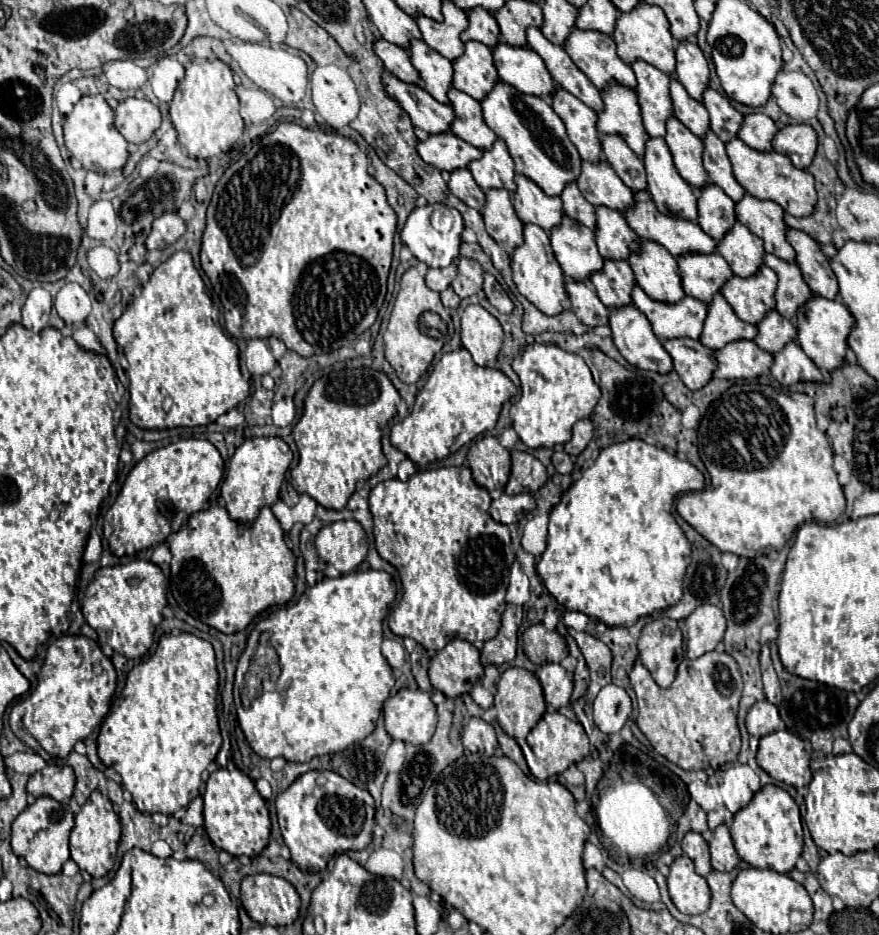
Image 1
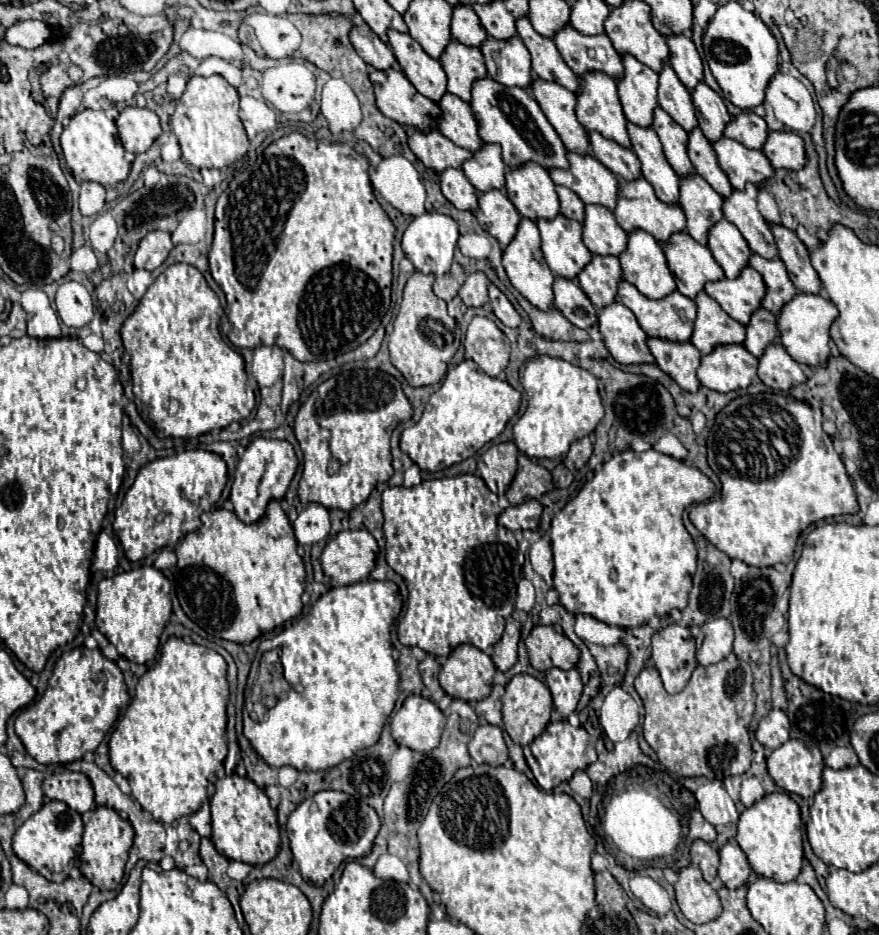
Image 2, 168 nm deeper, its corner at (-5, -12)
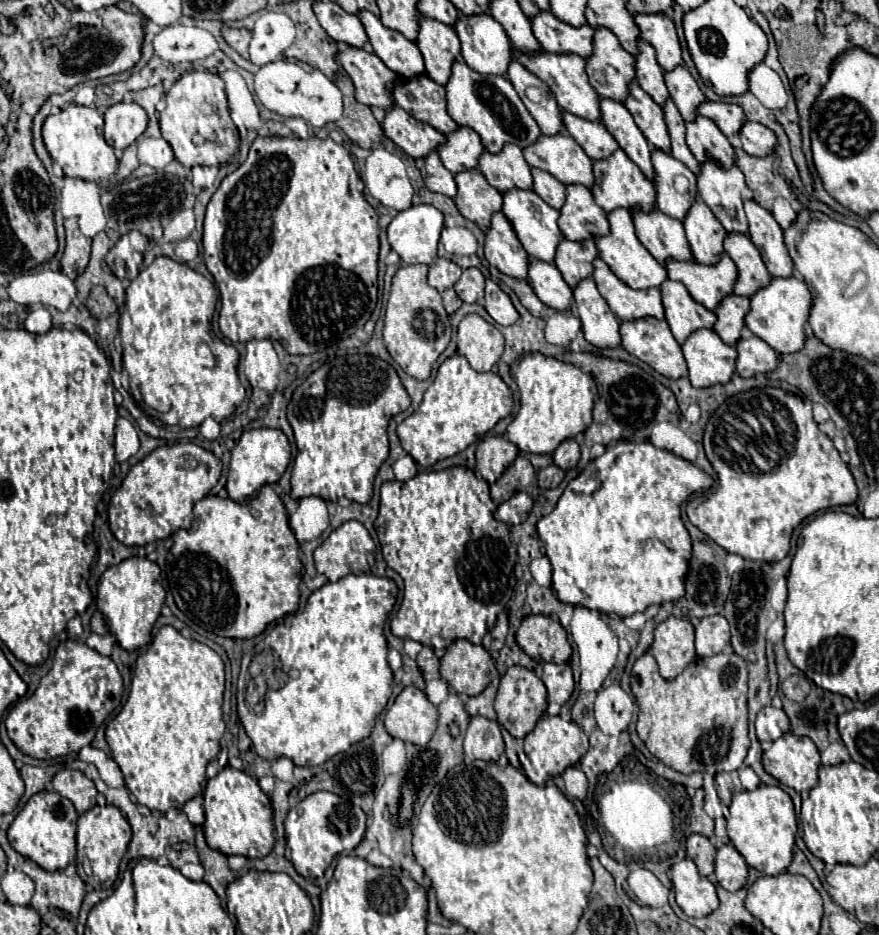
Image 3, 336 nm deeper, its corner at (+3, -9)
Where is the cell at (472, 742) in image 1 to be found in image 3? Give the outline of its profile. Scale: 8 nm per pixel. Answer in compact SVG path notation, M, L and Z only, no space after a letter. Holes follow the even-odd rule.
M472 717L464 737L464 753L468 759L498 761L504 753L500 725L486 717Z

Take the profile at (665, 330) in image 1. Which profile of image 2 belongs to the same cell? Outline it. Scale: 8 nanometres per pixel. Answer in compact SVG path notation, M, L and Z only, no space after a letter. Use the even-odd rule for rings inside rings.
M622 280L618 284L618 300L634 312L640 328L648 336L658 336L658 338L674 340L674 342L688 342L688 338L692 334L694 318L696 318L696 306L694 306L694 302L690 298L686 298L678 290L674 290L672 294L668 294L668 296L664 296L660 300L650 300L644 294L640 294L632 284Z

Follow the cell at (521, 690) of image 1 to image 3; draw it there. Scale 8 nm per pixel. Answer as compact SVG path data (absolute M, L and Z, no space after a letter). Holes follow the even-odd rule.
M514 665L506 671L506 675L500 679L498 695L494 701L494 709L498 715L498 723L516 739L522 739L526 733L530 733L538 721L538 717L546 711L548 701L546 701L546 687L544 683L536 677L534 671Z

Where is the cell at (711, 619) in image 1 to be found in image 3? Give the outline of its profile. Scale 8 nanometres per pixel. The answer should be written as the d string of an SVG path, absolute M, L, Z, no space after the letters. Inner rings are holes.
M710 615L696 625L696 655L718 655L730 643L730 627L722 615Z

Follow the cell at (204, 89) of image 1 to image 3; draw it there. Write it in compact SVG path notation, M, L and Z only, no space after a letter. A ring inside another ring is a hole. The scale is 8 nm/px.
M196 69L178 77L166 93L166 107L160 113L162 137L172 145L176 159L184 167L220 165L230 161L238 151L238 129L230 119L230 109L224 93L224 81L208 71Z

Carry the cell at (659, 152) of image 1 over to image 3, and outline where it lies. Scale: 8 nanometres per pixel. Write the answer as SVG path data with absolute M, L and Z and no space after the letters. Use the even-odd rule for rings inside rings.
M602 99L600 101L602 109L602 121L606 129L612 133L612 137L618 141L620 149L640 167L640 171L646 175L648 181L656 181L656 173L652 167L652 149L650 143L646 141L644 133L638 129L634 123L632 115L622 103Z

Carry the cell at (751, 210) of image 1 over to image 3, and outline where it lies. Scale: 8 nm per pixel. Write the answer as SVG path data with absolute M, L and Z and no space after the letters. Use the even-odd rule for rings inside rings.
M714 161L702 163L702 171L698 175L698 195L728 233L748 235L748 219L740 197L744 187L744 175L738 167L726 171Z

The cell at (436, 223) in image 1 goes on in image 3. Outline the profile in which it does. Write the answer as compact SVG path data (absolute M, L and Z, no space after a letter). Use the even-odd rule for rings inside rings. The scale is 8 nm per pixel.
M414 205L410 209L400 211L394 217L394 221L388 225L388 241L392 249L400 255L404 265L414 265L414 263L432 265L438 257L438 241L440 241L442 229L444 229L444 215L436 207Z

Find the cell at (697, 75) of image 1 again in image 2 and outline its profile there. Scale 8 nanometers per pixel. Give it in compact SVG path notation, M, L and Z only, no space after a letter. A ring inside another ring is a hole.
M674 34L674 36L664 36L666 44L670 48L670 58L668 62L672 64L676 76L680 78L680 82L692 90L704 76L702 76L702 60L696 52L694 42L684 36L684 34Z

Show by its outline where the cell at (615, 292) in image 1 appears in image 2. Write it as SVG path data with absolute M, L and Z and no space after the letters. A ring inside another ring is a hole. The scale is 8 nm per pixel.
M592 256L584 270L576 276L580 288L590 298L590 302L600 310L616 298L618 284L622 280L620 260L616 256Z

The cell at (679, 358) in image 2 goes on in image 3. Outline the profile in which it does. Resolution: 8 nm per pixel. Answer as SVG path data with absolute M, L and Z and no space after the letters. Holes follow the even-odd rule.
M646 317L646 319L638 319L638 321L622 321L620 323L620 335L622 335L622 347L630 355L648 363L660 375L664 375L668 379L680 379L680 377L688 375L688 367L686 367L686 361L684 361L682 347L672 337L672 331L670 331L666 321L658 321L654 317Z

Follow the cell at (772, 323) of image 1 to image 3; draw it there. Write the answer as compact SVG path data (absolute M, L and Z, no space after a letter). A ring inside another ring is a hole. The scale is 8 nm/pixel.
M726 297L716 309L716 325L714 331L726 345L736 345L740 341L740 333L746 327L746 315L750 313L750 299L748 297Z

